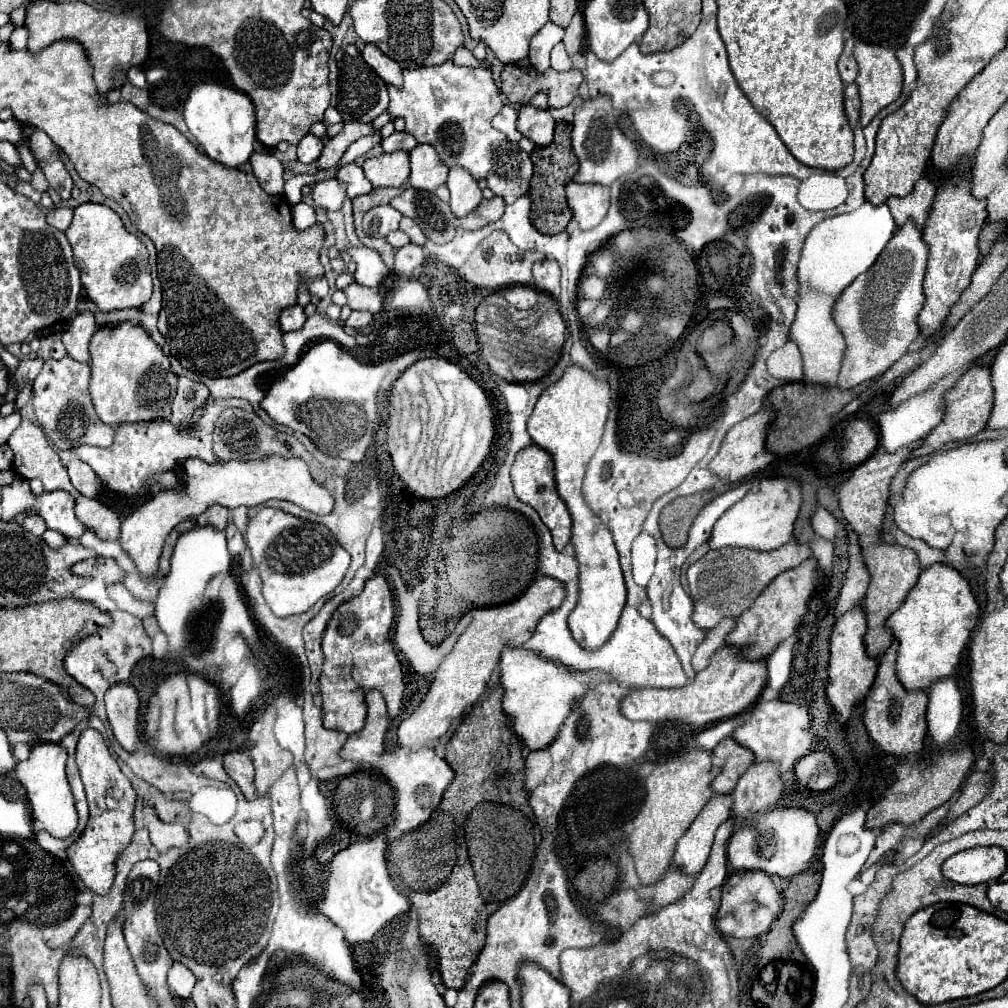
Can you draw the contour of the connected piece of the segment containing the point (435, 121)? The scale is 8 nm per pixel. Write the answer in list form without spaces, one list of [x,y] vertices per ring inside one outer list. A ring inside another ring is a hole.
[[[452,61],[434,67],[404,69],[404,85],[400,89],[388,85],[388,95],[390,117],[404,119],[404,131],[414,135],[418,143],[432,145],[448,167],[460,165],[474,179],[488,175],[492,151],[506,141],[506,135],[492,127],[492,119],[504,103],[488,69],[458,67]]]

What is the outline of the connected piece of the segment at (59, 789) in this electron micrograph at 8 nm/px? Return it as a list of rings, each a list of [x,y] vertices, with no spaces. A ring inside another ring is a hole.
[[[46,741],[46,743],[32,745],[30,757],[26,761],[16,761],[14,771],[10,771],[10,775],[14,779],[18,779],[28,793],[34,829],[38,829],[38,827],[46,829],[50,835],[60,837],[60,839],[70,837],[78,825],[74,797],[72,797],[70,785],[66,781],[64,765],[66,765],[66,749],[58,743]]]

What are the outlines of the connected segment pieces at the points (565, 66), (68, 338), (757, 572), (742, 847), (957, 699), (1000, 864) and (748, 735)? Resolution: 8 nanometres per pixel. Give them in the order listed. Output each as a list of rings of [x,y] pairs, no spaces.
[[[558,43],[558,45],[552,49],[550,61],[552,61],[552,69],[554,69],[554,71],[570,71],[570,69],[572,69],[572,61],[570,61],[570,57],[566,55],[562,43]]]
[[[80,311],[70,321],[68,331],[64,331],[64,335],[62,335],[62,343],[64,343],[64,347],[72,359],[76,359],[80,363],[90,361],[88,345],[90,345],[94,331],[96,331],[96,319],[90,311]]]
[[[790,541],[784,547],[778,547],[772,551],[754,551],[744,547],[710,549],[700,561],[696,561],[688,569],[690,595],[696,603],[696,611],[692,619],[696,619],[696,625],[700,629],[712,629],[724,617],[742,615],[748,607],[752,607],[756,597],[776,575],[800,565],[808,557],[812,557],[810,545],[798,543],[798,541]]]
[[[776,807],[758,815],[756,823],[746,823],[736,829],[728,841],[726,853],[736,871],[764,871],[768,875],[778,875],[780,879],[790,879],[808,867],[816,851],[818,835],[820,829],[814,813],[802,807]]]
[[[954,677],[936,679],[928,689],[928,735],[936,745],[948,743],[962,719],[962,695]]]
[[[974,847],[948,857],[942,875],[958,885],[996,881],[1006,869],[1006,855],[1000,847]]]
[[[772,699],[772,701],[756,701],[750,709],[750,719],[740,725],[732,737],[736,741],[740,741],[740,745],[748,747],[756,761],[780,761],[780,771],[788,771],[794,769],[794,765],[810,753],[812,741],[814,741],[814,731],[812,731],[812,719],[806,707],[796,705],[796,703],[786,703],[780,699]]]

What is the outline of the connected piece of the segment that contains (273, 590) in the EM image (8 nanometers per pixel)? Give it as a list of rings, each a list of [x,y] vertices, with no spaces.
[[[266,507],[252,517],[244,541],[252,551],[254,567],[260,571],[264,599],[278,617],[306,613],[320,597],[330,595],[342,583],[350,565],[350,555],[338,545],[328,527],[292,517],[280,509]]]

